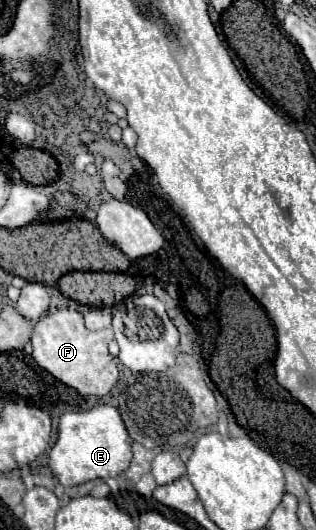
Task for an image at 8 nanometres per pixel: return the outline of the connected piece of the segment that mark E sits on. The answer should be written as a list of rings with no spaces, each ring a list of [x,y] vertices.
[[[97,405],[91,411],[63,413],[57,425],[57,441],[47,451],[47,459],[53,477],[63,487],[115,477],[131,463],[131,437],[113,405]]]

